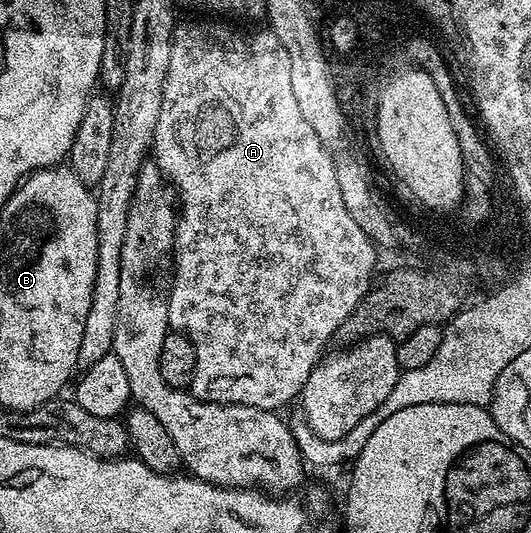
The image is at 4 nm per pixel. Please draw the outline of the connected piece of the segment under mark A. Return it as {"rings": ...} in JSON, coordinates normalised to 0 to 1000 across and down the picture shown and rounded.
{"rings":[[[369,36],[377,38],[362,38],[356,45],[333,43],[324,56],[320,131],[313,131],[313,154],[305,161],[305,199],[298,206],[298,229],[286,253],[290,306],[301,313],[335,362],[335,418],[328,460],[331,520],[324,525],[324,550],[318,546],[313,561],[318,617],[354,630],[358,642],[369,649],[358,734],[373,749],[401,750],[407,758],[467,760],[480,767],[522,771],[573,726],[565,735],[565,758],[573,764],[569,782],[584,807],[608,826],[642,824],[682,790],[682,784],[712,769],[719,754],[733,745],[757,696],[746,670],[748,640],[721,627],[689,630],[669,640],[650,660],[633,660],[627,668],[614,670],[589,694],[625,627],[629,630],[638,621],[699,542],[710,463],[676,428],[648,385],[633,336],[629,293],[610,280],[616,278],[612,265],[603,263],[599,251],[591,251],[589,238],[584,229],[576,229],[576,220],[561,201],[546,154],[546,101],[539,101],[539,86],[531,86],[531,79],[508,56],[467,60],[458,68],[456,62],[427,53],[422,47],[427,43],[390,45],[384,39],[390,36]]]}

